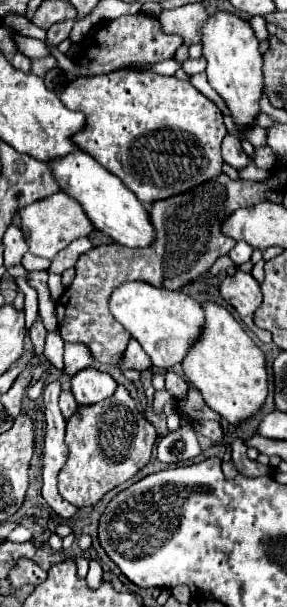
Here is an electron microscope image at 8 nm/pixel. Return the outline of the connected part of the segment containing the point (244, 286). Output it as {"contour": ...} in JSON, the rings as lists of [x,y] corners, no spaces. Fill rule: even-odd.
{"contour":[[[237,271],[233,277],[225,277],[225,281],[221,283],[221,295],[223,299],[233,305],[237,309],[237,313],[241,315],[241,319],[245,321],[245,325],[263,341],[263,343],[271,343],[271,333],[265,329],[259,329],[253,323],[253,315],[257,311],[257,307],[263,303],[263,293],[259,283],[251,277],[251,273],[243,273]]]}

